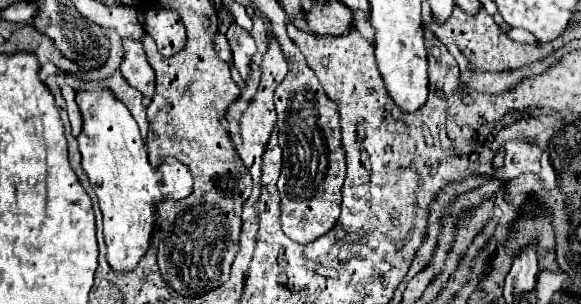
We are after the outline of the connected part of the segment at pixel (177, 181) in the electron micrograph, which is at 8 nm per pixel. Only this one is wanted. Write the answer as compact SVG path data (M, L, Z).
M110 89L96 93L76 91L76 103L82 113L82 133L76 141L82 153L82 167L104 215L104 239L108 247L106 259L114 271L132 271L148 251L158 203L164 197L184 199L184 195L190 195L192 175L186 171L186 165L176 159L166 159L160 173L152 171L138 123Z

